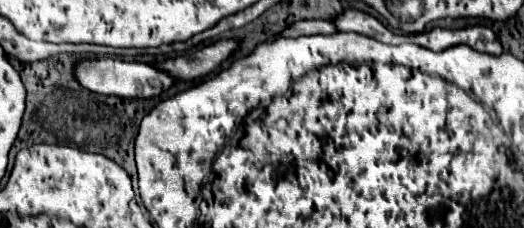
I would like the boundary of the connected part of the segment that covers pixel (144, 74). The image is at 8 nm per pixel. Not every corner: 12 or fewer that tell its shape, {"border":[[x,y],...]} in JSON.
{"border":[[80,60],[78,84],[120,98],[152,98],[174,80],[148,64]]}

